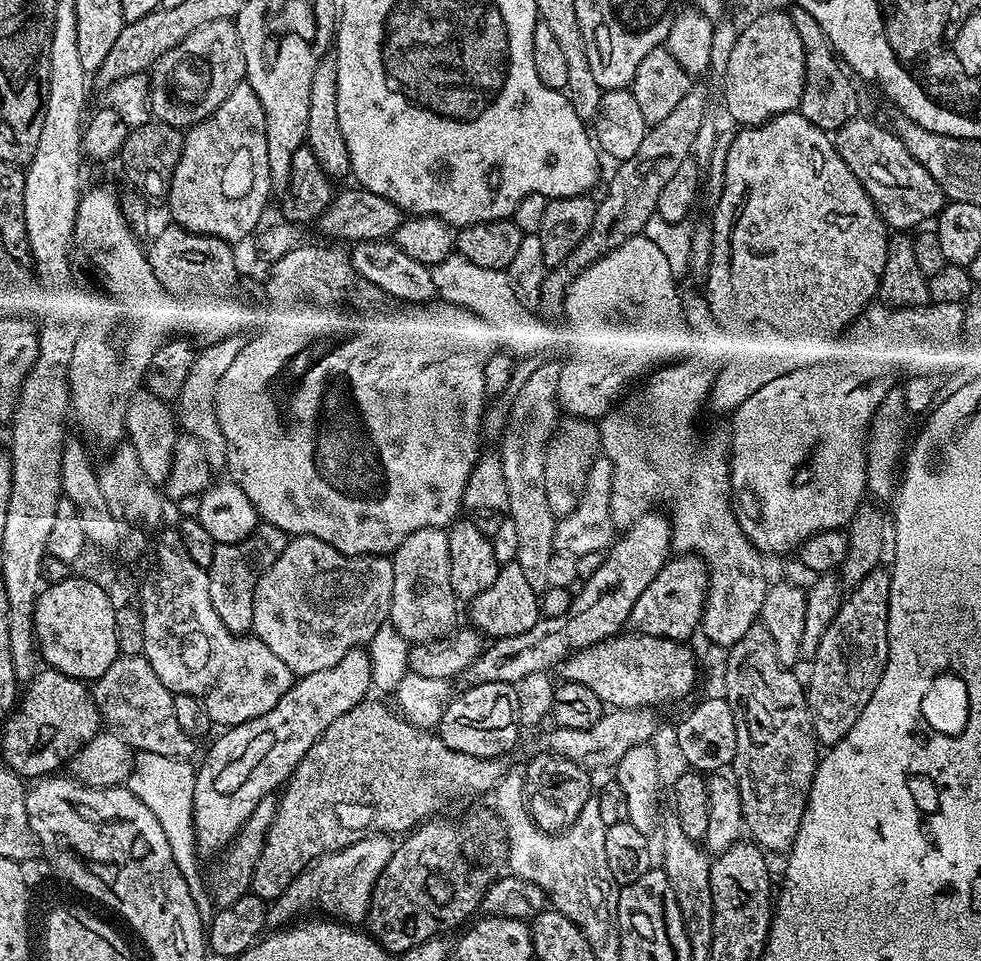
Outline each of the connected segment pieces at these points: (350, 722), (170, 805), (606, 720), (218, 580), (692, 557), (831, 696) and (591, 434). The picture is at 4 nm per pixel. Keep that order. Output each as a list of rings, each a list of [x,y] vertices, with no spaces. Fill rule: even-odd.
[[[366,698],[358,706],[346,710],[346,714],[342,714],[342,718],[338,718],[338,722],[334,722],[329,726],[320,735],[318,742],[314,742],[314,746],[310,746],[310,750],[306,750],[306,758],[302,758],[302,762],[298,762],[294,774],[288,779],[287,784],[284,785],[279,793],[276,817],[270,826],[266,842],[262,846],[262,854],[254,866],[252,887],[250,889],[251,895],[258,896],[265,902],[275,901],[277,896],[280,896],[292,885],[294,878],[298,878],[298,874],[302,874],[313,862],[326,854],[342,850],[346,846],[350,846],[354,842],[358,842],[362,838],[373,834],[393,834],[392,832],[407,834],[433,814],[439,813],[436,811],[443,806],[444,800],[450,800],[453,796],[458,796],[464,792],[495,793],[498,782],[504,777],[506,771],[506,764],[503,764],[505,761],[501,757],[471,756],[470,754],[462,754],[458,750],[450,750],[450,746],[443,744],[435,731],[416,728],[404,716],[397,714],[395,711],[392,713],[386,705],[379,704],[378,701],[372,699]]]
[[[136,752],[132,758],[132,773],[128,776],[128,791],[158,818],[162,830],[166,833],[166,842],[170,842],[170,854],[174,854],[174,866],[186,878],[186,886],[193,890],[202,884],[200,860],[196,846],[196,825],[192,819],[194,810],[194,786],[196,785],[196,768],[188,765],[187,759],[166,754]],[[197,856],[197,857],[196,857]]]
[[[612,708],[586,730],[553,727],[552,732],[544,736],[544,744],[548,747],[545,749],[553,756],[566,756],[569,760],[583,762],[589,769],[600,768],[603,764],[612,766],[631,747],[647,744],[653,739],[651,736],[656,732],[656,715],[651,708]]]
[[[257,523],[256,531],[250,533],[246,539],[237,544],[217,544],[214,550],[214,562],[208,567],[208,581],[210,582],[210,602],[214,610],[218,610],[218,618],[231,632],[244,634],[252,627],[254,610],[252,609],[252,595],[258,586],[258,578],[269,568],[286,550],[289,535],[273,524]]]
[[[680,554],[669,559],[664,569],[642,590],[630,621],[642,636],[665,636],[668,640],[687,641],[692,631],[700,628],[704,603],[708,597],[708,566],[695,554]]]
[[[881,566],[870,570],[862,582],[847,593],[846,599],[839,605],[833,621],[826,626],[821,641],[818,642],[816,656],[810,660],[812,673],[806,676],[806,695],[808,698],[808,714],[812,722],[812,730],[821,745],[831,746],[846,738],[850,726],[858,722],[866,702],[884,673],[888,661],[888,603],[890,602],[890,582],[892,573]]]
[[[583,416],[561,419],[546,454],[546,502],[550,502],[550,510],[557,518],[569,516],[578,506],[588,486],[590,470],[601,452],[600,429],[593,421]]]

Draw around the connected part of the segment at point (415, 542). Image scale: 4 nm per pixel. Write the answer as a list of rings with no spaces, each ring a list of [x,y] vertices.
[[[445,529],[415,531],[391,555],[394,589],[389,620],[410,644],[434,641],[455,631],[459,600],[450,585],[449,538]]]

